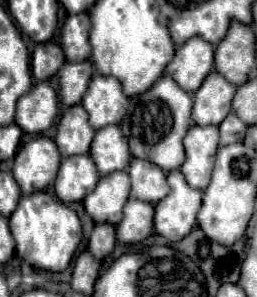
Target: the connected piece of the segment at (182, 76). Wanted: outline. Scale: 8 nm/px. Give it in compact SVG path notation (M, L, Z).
M191 37L185 45L177 47L173 61L167 65L165 75L173 77L181 89L195 93L205 77L213 71L215 47L201 37Z

